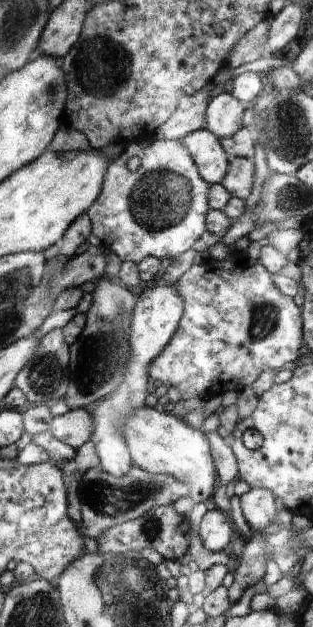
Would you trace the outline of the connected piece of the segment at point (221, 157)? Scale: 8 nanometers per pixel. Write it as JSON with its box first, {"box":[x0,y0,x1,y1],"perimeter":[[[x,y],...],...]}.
{"box":[181,129,230,184],"perimeter":[[[201,129],[192,132],[184,136],[181,142],[186,146],[204,180],[211,184],[224,181],[230,169],[230,157],[211,131]]]}

